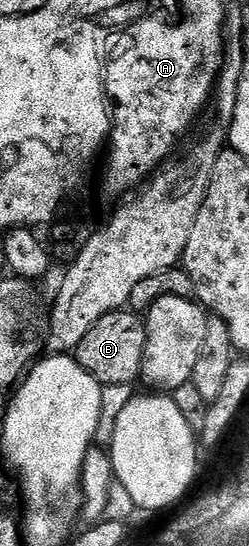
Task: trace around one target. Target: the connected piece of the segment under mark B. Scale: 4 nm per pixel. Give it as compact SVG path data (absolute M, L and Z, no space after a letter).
M127 308L114 310L101 316L101 320L97 320L97 324L85 332L85 340L81 340L81 344L73 351L73 357L81 364L81 368L85 368L85 372L89 372L89 376L99 381L100 386L131 386L134 378L136 381L141 375L146 339L147 327L138 313Z

